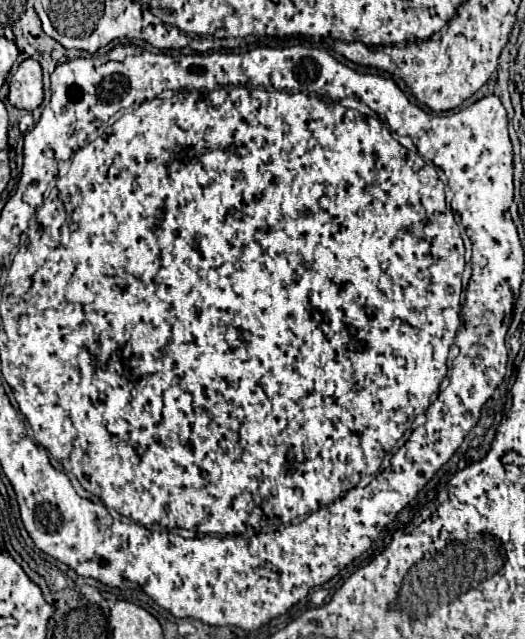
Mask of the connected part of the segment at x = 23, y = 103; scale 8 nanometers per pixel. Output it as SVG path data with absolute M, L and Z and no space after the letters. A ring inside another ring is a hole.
M26 59L20 63L18 71L10 79L10 103L24 111L34 111L42 99L42 69L36 59Z

